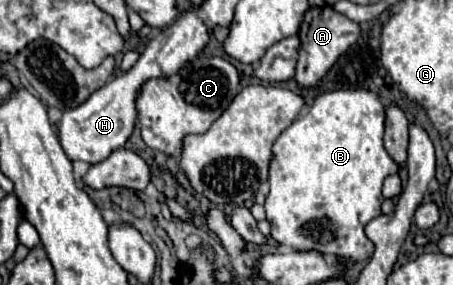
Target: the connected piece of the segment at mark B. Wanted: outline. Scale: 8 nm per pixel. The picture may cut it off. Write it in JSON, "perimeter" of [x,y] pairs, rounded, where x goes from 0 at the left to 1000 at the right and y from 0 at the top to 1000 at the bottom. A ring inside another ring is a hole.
{"perimeter":[[[812,312],[728,319],[693,347],[680,396],[653,418],[600,516],[596,558],[596,677],[587,684],[587,775],[600,796],[600,832],[618,860],[649,867],[653,881],[706,881],[759,916],[808,916],[821,902],[821,846],[808,832],[804,796],[839,754],[843,635],[879,607],[874,565],[843,509],[848,474],[848,368],[839,340]]]}

